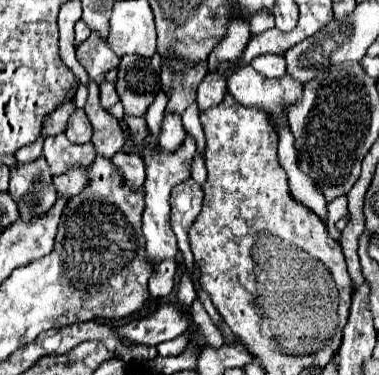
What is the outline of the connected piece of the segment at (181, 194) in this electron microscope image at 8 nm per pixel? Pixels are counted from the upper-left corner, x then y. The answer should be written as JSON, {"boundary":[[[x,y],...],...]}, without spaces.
{"boundary":[[[189,179],[173,187],[170,195],[169,204],[171,204],[171,226],[177,236],[179,250],[183,254],[185,266],[189,272],[193,272],[193,254],[191,246],[187,240],[187,232],[191,224],[195,222],[195,216],[199,214],[199,208],[203,204],[204,193],[202,187],[193,179]]]}

